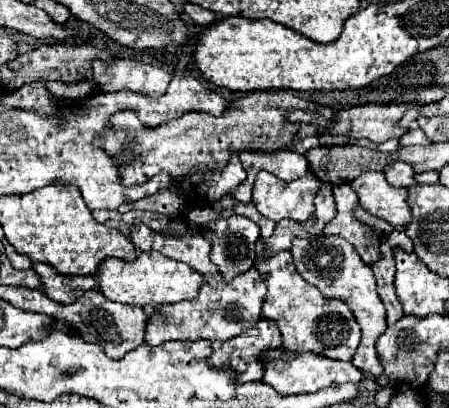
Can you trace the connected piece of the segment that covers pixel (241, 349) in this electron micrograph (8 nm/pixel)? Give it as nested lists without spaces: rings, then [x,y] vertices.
[[[261,317],[257,327],[243,331],[237,339],[227,343],[213,343],[211,363],[217,367],[231,367],[241,383],[261,379],[265,367],[261,367],[261,351],[281,347],[281,333],[271,319]]]

